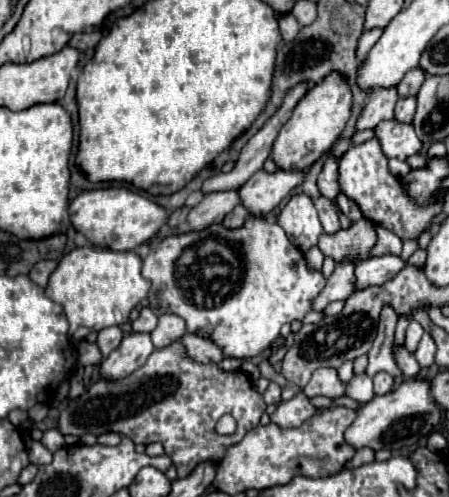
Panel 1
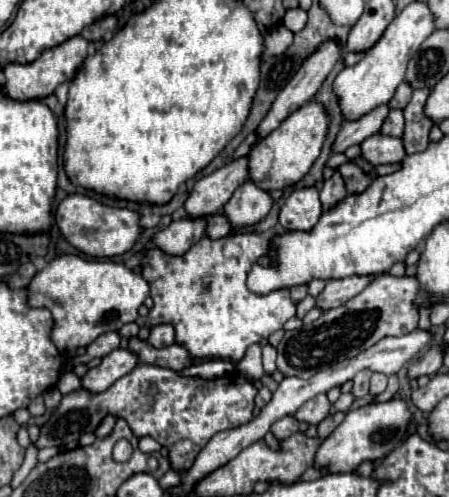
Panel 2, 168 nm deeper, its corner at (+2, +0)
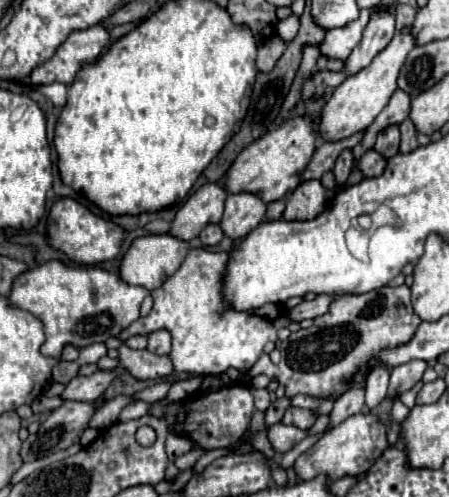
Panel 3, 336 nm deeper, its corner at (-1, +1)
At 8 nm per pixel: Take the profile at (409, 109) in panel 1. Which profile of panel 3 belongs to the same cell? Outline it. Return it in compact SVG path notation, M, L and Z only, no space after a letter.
M389 126L387 130L379 132L375 142L375 152L379 152L383 158L391 158L399 152L399 128Z

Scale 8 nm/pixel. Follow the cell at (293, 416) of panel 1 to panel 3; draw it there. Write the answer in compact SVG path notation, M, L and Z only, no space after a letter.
M273 424L267 428L267 436L269 436L269 442L273 446L273 450L277 454L285 454L289 452L297 442L301 442L307 432L305 430L299 430L295 426L285 426L285 424Z

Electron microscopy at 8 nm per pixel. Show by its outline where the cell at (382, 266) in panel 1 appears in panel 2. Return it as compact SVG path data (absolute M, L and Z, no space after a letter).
M352 275L348 279L330 279L326 283L326 289L318 295L318 307L328 311L344 305L348 299L364 291L364 287L372 283L372 279L376 279L376 275Z

